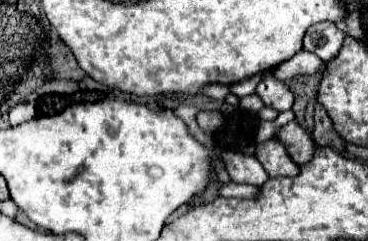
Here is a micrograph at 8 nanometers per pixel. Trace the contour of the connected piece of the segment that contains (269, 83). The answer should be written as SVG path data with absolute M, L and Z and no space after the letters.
M273 74L265 76L259 84L257 84L257 90L255 90L261 100L265 102L265 106L271 106L279 112L283 110L291 110L293 106L293 94L289 90L289 86L281 80L277 80Z

